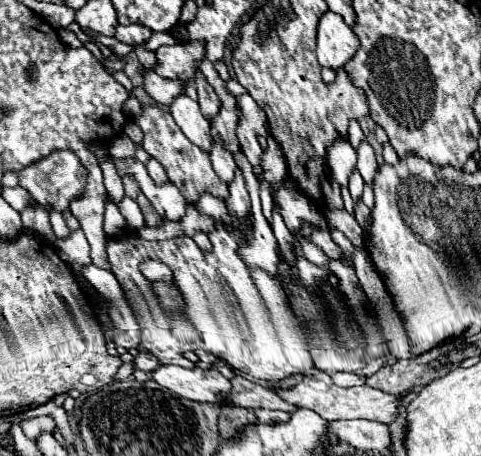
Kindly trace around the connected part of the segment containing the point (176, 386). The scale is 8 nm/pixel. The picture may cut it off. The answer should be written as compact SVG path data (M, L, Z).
M160 365L152 373L154 381L172 393L192 399L192 401L216 401L230 391L230 381L214 369L200 367L180 367L180 365Z

